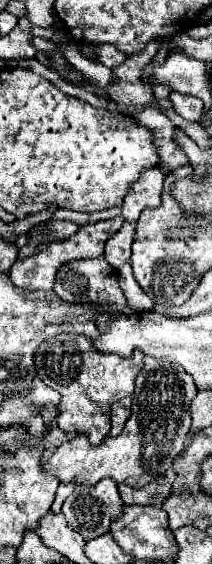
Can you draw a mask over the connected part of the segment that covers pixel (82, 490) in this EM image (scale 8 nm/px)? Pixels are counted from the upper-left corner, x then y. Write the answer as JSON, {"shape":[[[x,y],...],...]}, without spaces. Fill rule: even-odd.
{"shape":[[[102,479],[98,485],[76,485],[62,505],[70,527],[82,533],[84,539],[96,539],[108,533],[112,519],[120,515],[122,509],[124,503],[112,479]]]}

